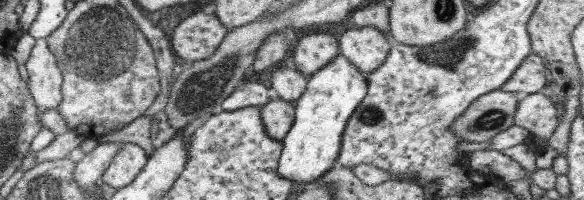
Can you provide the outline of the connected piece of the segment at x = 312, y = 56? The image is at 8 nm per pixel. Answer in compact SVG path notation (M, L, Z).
M324 32L301 35L293 42L289 54L294 68L308 78L318 68L328 64L339 53L334 36Z

